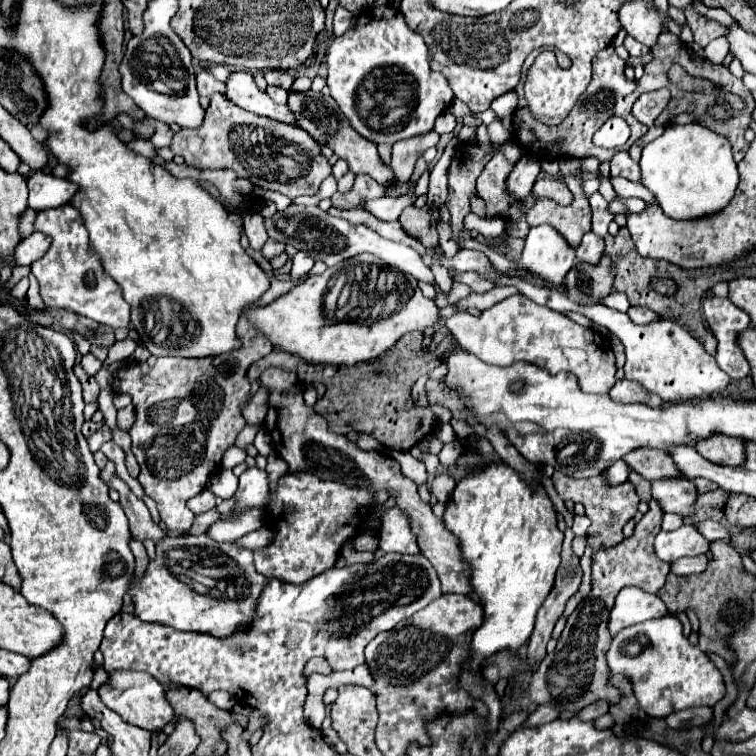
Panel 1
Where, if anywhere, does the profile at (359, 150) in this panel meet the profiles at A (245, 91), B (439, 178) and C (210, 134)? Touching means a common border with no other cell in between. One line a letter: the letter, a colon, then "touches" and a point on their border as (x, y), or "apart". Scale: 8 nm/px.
A: touches (293, 113)
B: apart
C: touches (312, 137)

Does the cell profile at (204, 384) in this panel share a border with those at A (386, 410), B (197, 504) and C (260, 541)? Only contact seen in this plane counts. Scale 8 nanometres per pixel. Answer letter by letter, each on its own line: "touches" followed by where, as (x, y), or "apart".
A: touches (254, 362)
B: touches (193, 496)
C: apart

